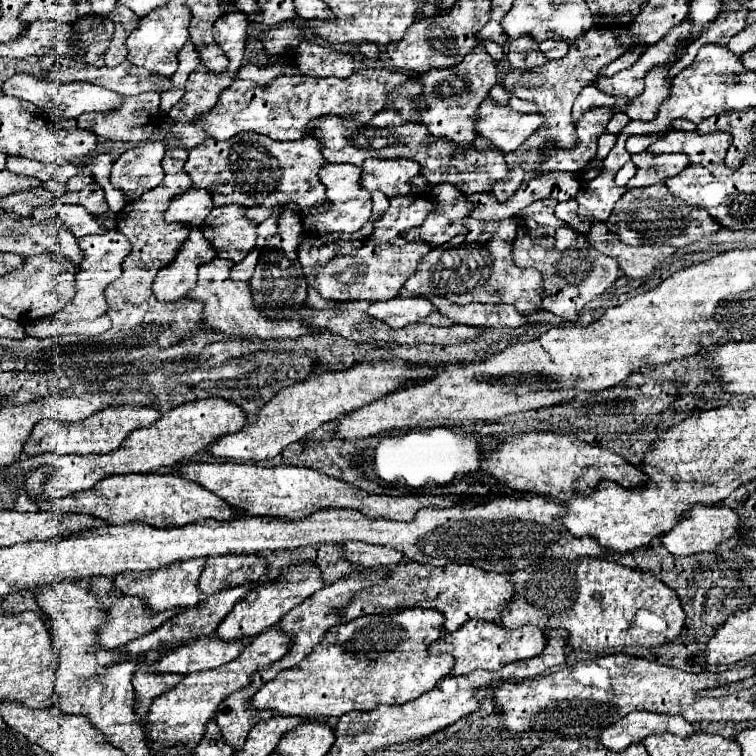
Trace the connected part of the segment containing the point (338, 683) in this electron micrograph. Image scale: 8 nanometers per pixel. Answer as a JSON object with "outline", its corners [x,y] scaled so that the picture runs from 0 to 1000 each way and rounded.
{"outline":[[[536,804],[517,812],[491,812],[478,815],[464,823],[451,823],[430,839],[430,844],[414,857],[409,868],[398,873],[390,884],[374,886],[364,899],[345,907],[345,913],[332,923],[332,937],[361,939],[374,947],[401,947],[401,950],[448,950],[464,939],[493,939],[501,931],[536,931],[557,918],[567,915],[581,897],[597,892],[602,876],[599,868],[570,868],[565,862],[567,852],[581,847],[586,839],[586,812],[581,807]]]}

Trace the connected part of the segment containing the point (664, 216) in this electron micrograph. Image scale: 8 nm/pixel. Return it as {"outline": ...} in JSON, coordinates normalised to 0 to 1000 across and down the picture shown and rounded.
{"outline":[[[869,241],[858,249],[837,249],[827,257],[821,267],[816,267],[811,283],[800,294],[806,307],[816,310],[821,320],[845,325],[845,323],[882,323],[882,325],[909,325],[927,315],[940,315],[954,302],[940,294],[940,286],[925,272],[909,272],[901,262],[890,259],[877,241]]]}

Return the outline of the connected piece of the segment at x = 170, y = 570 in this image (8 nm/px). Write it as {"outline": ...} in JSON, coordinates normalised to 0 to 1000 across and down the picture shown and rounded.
{"outline":[[[271,738],[231,743],[224,749],[213,749],[208,754],[192,754],[192,757],[160,757],[152,762],[152,775],[165,788],[184,788],[194,796],[194,802],[202,810],[216,810],[224,804],[255,804],[266,794],[266,783],[261,778],[263,759],[269,757]]]}

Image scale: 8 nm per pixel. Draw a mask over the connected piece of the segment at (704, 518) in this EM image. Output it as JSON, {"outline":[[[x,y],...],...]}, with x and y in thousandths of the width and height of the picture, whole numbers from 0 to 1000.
{"outline":[[[919,669],[917,675],[911,675],[901,690],[882,706],[874,709],[877,722],[893,733],[893,735],[914,735],[914,733],[925,733],[925,730],[948,730],[951,720],[975,709],[980,704],[980,685],[970,672],[962,669]]]}

